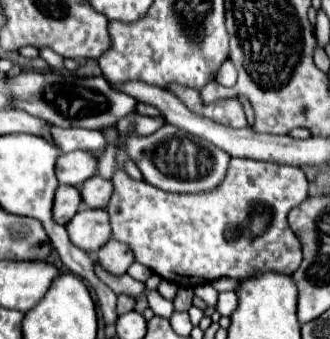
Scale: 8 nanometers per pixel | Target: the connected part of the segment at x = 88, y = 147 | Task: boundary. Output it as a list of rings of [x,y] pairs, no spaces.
[[[52,127],[52,137],[64,153],[80,149],[80,151],[92,153],[92,157],[96,157],[96,159],[100,159],[104,155],[104,149],[108,145],[100,131],[88,131],[88,129],[76,129],[76,127],[74,129]]]

